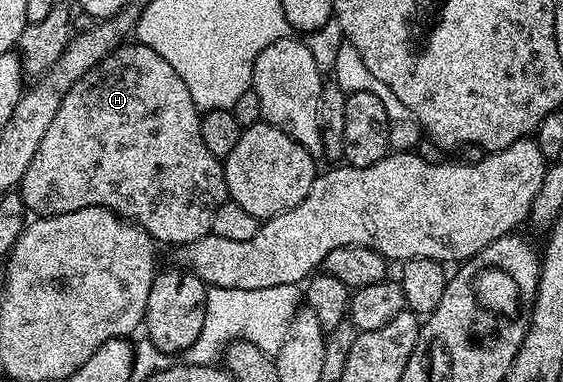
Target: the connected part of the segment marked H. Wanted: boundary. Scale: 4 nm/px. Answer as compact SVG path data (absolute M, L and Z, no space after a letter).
M123 44L117 50L112 51L108 57L87 72L80 76L72 84L72 88L64 96L60 108L56 108L56 116L52 124L48 124L48 132L44 132L44 140L40 140L40 148L36 148L36 156L32 156L32 164L28 164L28 172L24 172L20 183L20 193L27 211L34 216L49 216L51 214L63 214L64 212L76 212L80 208L92 208L93 206L103 206L108 208L120 218L125 218L131 222L142 226L150 233L150 237L155 243L167 242L171 248L177 248L200 240L205 234L210 233L212 228L212 216L216 216L216 208L228 200L226 192L226 172L223 163L212 152L208 152L208 147L204 145L204 139L200 136L200 124L202 119L196 104L192 100L192 92L188 92L188 84L180 80L180 75L164 56L156 56L152 48L141 44Z

